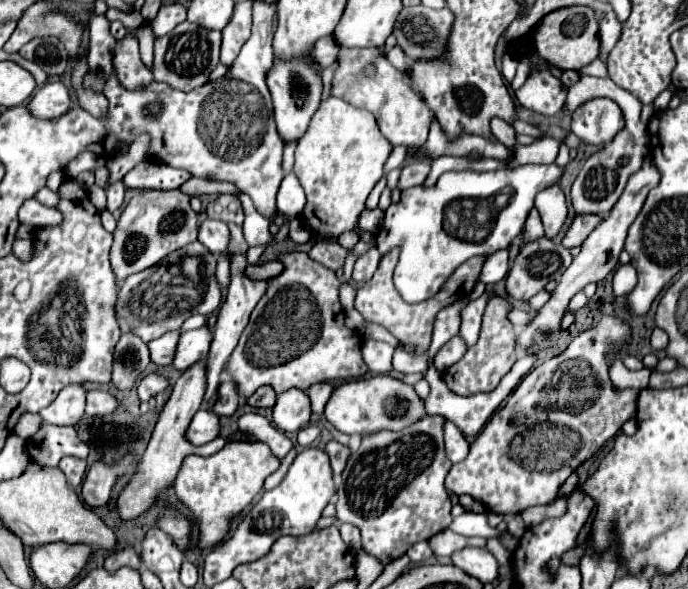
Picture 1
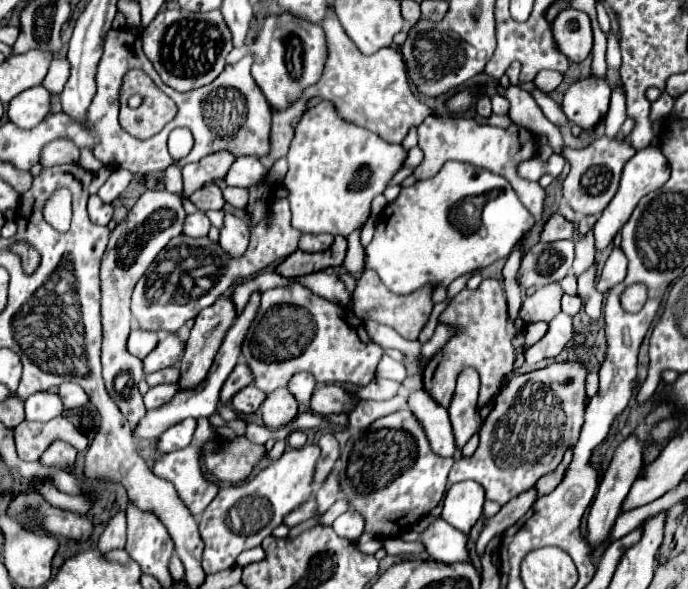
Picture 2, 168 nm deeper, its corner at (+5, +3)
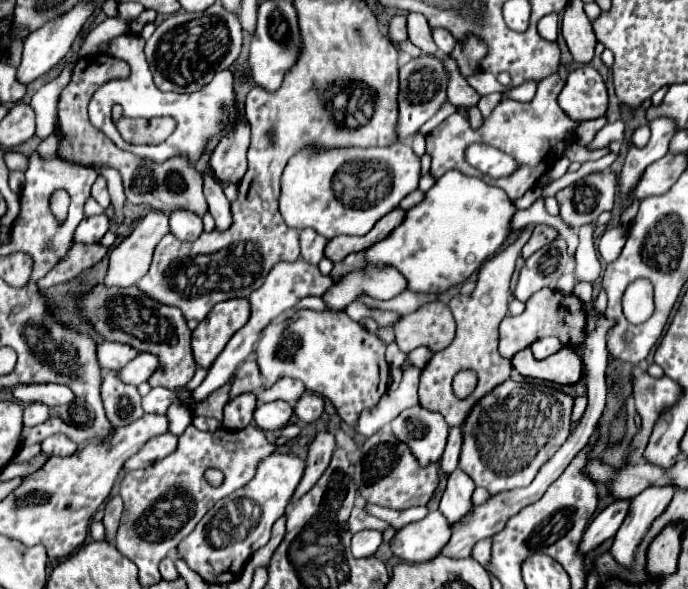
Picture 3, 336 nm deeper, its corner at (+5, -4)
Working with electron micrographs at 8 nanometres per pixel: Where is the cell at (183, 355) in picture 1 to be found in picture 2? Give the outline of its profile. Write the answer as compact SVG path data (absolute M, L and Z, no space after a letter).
M176 333L162 335L158 345L154 347L154 351L150 351L150 355L146 355L146 359L142 359L144 373L154 373L164 367L176 365L182 351L184 351L184 343L180 341L180 337Z

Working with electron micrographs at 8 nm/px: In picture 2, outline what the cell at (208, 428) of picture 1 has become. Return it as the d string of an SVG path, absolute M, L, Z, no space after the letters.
M186 419L182 423L166 429L158 437L158 441L154 443L154 451L158 451L158 453L170 453L170 451L186 447L192 441L194 429L196 429L196 419Z

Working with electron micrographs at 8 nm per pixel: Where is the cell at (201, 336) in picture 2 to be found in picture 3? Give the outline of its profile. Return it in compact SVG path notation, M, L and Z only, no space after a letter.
M232 298L218 302L210 314L192 332L192 354L198 368L208 370L220 350L228 344L238 328L246 324L250 304L246 298Z

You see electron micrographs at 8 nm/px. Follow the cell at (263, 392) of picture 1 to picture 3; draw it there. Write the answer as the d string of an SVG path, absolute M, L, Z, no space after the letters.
M240 394L238 398L232 398L224 408L224 428L226 430L242 430L246 428L256 410L256 396L254 394Z

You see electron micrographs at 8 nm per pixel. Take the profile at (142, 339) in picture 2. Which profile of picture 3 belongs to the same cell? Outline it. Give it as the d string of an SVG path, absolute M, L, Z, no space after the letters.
M100 342L98 344L98 362L104 370L124 368L126 362L134 360L140 352L130 344L120 342Z

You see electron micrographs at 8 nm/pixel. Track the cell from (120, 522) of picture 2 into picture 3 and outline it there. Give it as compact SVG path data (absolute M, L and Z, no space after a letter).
M114 496L106 502L106 514L104 514L104 528L106 528L106 542L114 542L116 532L118 532L118 524L120 524L120 516L122 516L122 498Z

